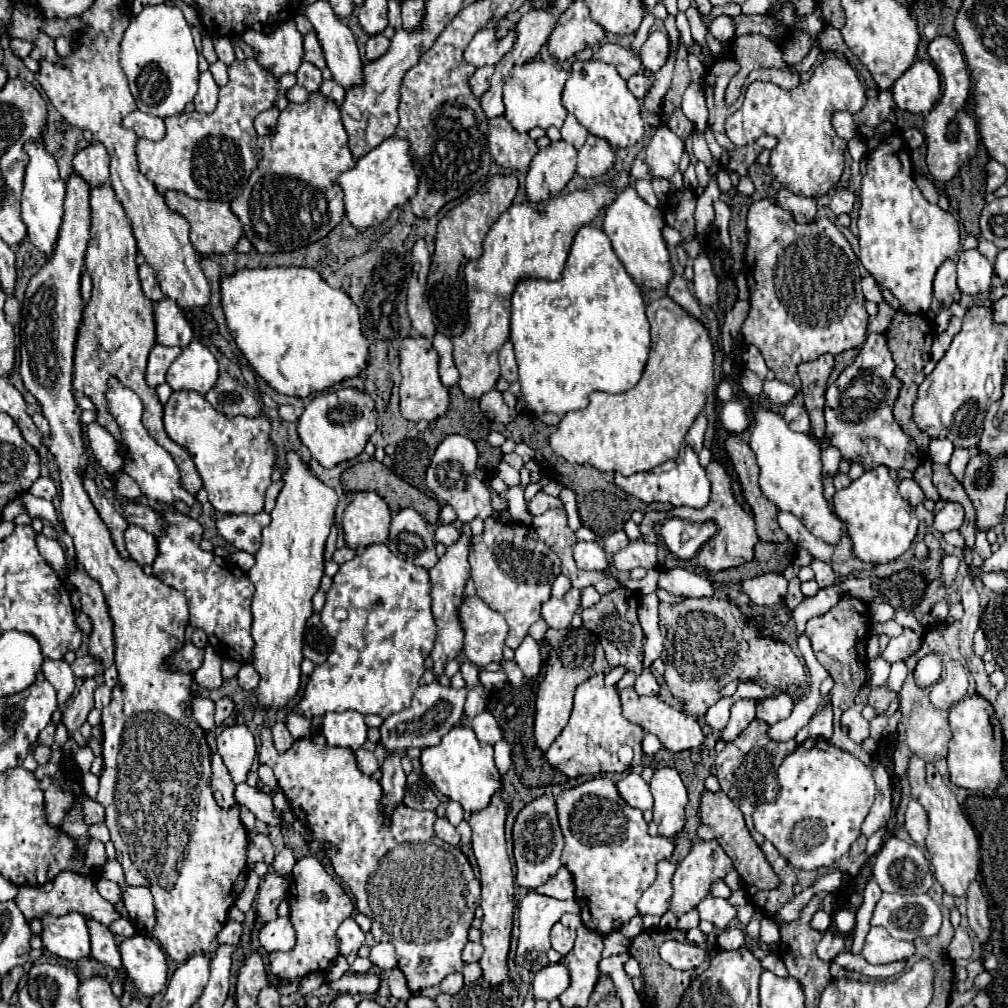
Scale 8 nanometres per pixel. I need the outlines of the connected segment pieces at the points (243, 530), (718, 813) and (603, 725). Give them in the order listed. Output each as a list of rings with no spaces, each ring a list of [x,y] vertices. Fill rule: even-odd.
[[[267,512],[259,514],[241,514],[241,516],[223,516],[217,520],[217,532],[233,544],[237,550],[255,554],[261,544],[261,530],[271,522]]]
[[[703,792],[701,794],[701,806],[699,806],[699,816],[701,816],[701,822],[703,824],[709,824],[715,832],[715,838],[717,842],[727,850],[727,854],[731,856],[741,880],[745,884],[755,884],[757,888],[777,888],[779,886],[779,876],[773,872],[773,868],[769,866],[769,862],[765,860],[761,848],[755,844],[755,840],[751,838],[747,826],[745,826],[745,820],[743,820],[743,814],[741,810],[731,802],[731,798],[725,794],[725,792]]]
[[[597,674],[575,688],[571,718],[567,726],[563,728],[563,732],[557,736],[557,740],[551,744],[551,748],[545,752],[545,758],[555,770],[563,772],[569,778],[577,778],[585,774],[599,774],[599,772],[625,772],[633,764],[637,766],[641,762],[641,756],[643,756],[641,740],[643,740],[643,730],[621,716],[621,700],[619,700],[617,688],[615,686],[607,688],[603,684],[603,674]]]

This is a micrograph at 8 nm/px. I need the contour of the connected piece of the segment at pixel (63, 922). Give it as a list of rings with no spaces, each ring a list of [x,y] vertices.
[[[67,912],[63,916],[43,914],[41,928],[43,928],[41,932],[43,946],[51,954],[71,962],[77,962],[91,954],[89,928],[81,914],[77,912]]]

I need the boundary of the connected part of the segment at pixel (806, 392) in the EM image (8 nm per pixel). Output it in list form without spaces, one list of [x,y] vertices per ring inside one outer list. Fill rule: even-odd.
[[[823,354],[817,360],[807,364],[799,364],[799,378],[803,382],[803,398],[805,408],[811,416],[811,430],[817,438],[825,436],[825,420],[823,420],[823,404],[825,404],[825,380],[833,370],[833,354]]]

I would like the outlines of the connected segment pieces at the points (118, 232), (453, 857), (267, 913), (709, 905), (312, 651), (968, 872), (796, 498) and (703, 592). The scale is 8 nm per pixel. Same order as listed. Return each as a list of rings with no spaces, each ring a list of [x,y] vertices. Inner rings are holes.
[[[109,184],[91,188],[91,240],[85,256],[85,270],[93,280],[93,294],[83,310],[83,324],[79,328],[79,338],[75,346],[75,374],[73,390],[83,392],[97,406],[97,422],[105,426],[121,444],[121,432],[113,416],[105,406],[107,380],[117,376],[127,388],[131,388],[143,402],[143,424],[149,434],[175,458],[181,470],[181,484],[185,490],[195,494],[201,488],[201,476],[185,448],[175,444],[163,428],[163,406],[151,386],[147,386],[143,376],[143,366],[147,356],[155,346],[155,322],[153,322],[153,302],[145,298],[141,282],[137,276],[137,244],[131,232],[131,224],[123,212],[123,206],[115,198]]]
[[[263,728],[259,762],[271,766],[295,818],[311,830],[311,852],[325,850],[325,854],[333,862],[335,874],[353,892],[357,910],[365,914],[373,924],[373,938],[389,940],[395,946],[399,968],[405,974],[409,990],[419,992],[421,988],[439,984],[451,972],[461,972],[465,964],[461,960],[461,952],[469,942],[467,930],[471,926],[475,908],[481,902],[481,884],[475,878],[467,856],[457,846],[451,848],[451,844],[443,844],[443,840],[435,836],[433,824],[437,820],[437,814],[429,810],[413,810],[405,804],[399,804],[385,814],[385,808],[381,806],[381,784],[365,776],[357,768],[357,760],[351,748],[329,746],[323,734],[311,734],[307,738],[295,740],[293,746],[281,754],[273,746],[271,730]],[[323,842],[331,844],[333,848],[321,848]]]
[[[269,870],[269,874],[261,882],[259,894],[257,894],[255,922],[251,926],[251,936],[253,938],[257,938],[257,934],[263,928],[263,924],[267,924],[267,922],[271,922],[271,920],[277,918],[277,906],[285,898],[287,886],[289,886],[287,878],[283,878],[279,874],[275,874],[273,870]]]
[[[705,898],[699,906],[697,906],[699,914],[703,920],[713,922],[717,928],[727,928],[729,920],[737,916],[735,906],[731,906],[727,900],[723,898]]]
[[[313,614],[307,620],[305,638],[303,638],[303,656],[309,658],[313,664],[323,664],[333,650],[333,638],[327,634],[325,626],[321,624],[319,614]]]
[[[913,756],[907,766],[907,776],[911,784],[911,798],[921,802],[929,816],[929,834],[925,844],[931,854],[933,876],[947,894],[965,896],[969,882],[975,880],[975,876],[979,874],[979,840],[975,836],[975,830],[961,812],[955,794],[943,782],[933,764],[921,760],[919,756]]]
[[[751,404],[753,426],[751,426],[751,450],[757,454],[757,464],[761,468],[759,486],[765,498],[769,498],[779,510],[795,514],[803,526],[821,538],[823,542],[837,546],[839,540],[847,534],[847,522],[831,510],[829,502],[823,496],[821,482],[821,448],[809,434],[793,432],[787,422],[759,404]]]
[[[673,568],[673,570],[661,572],[659,588],[667,590],[673,596],[683,596],[683,598],[713,596],[713,592],[715,592],[713,584],[705,576],[697,576],[683,568]]]

